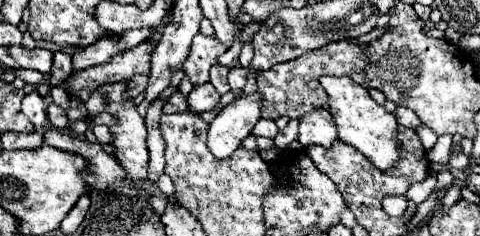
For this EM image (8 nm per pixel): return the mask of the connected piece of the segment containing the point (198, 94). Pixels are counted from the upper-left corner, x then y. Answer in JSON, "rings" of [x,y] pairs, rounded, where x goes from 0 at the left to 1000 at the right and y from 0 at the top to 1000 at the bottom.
{"rings":[[[438,347],[408,364],[392,407],[392,449],[396,449],[396,466],[408,466],[408,475],[446,466],[446,449],[454,432],[458,432],[458,398],[450,390],[450,373]]]}

